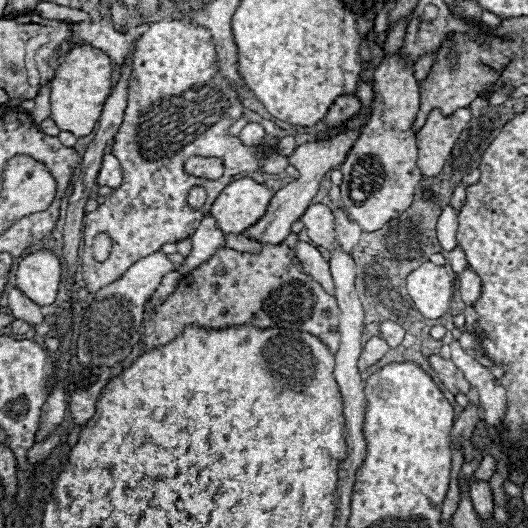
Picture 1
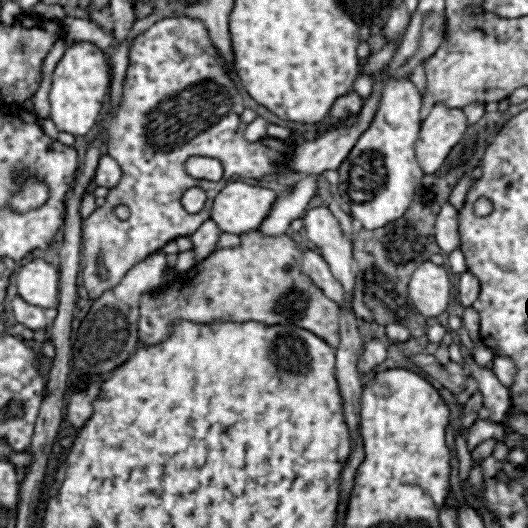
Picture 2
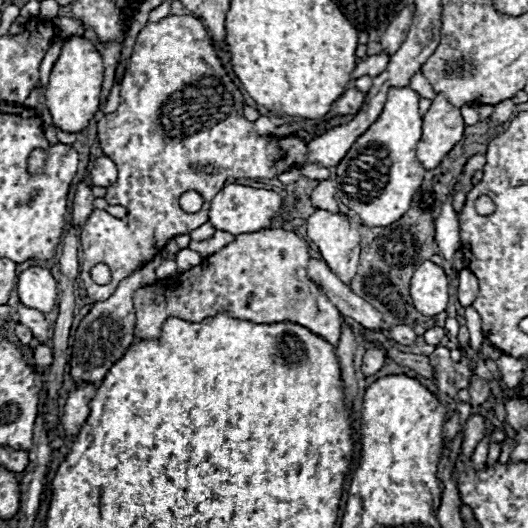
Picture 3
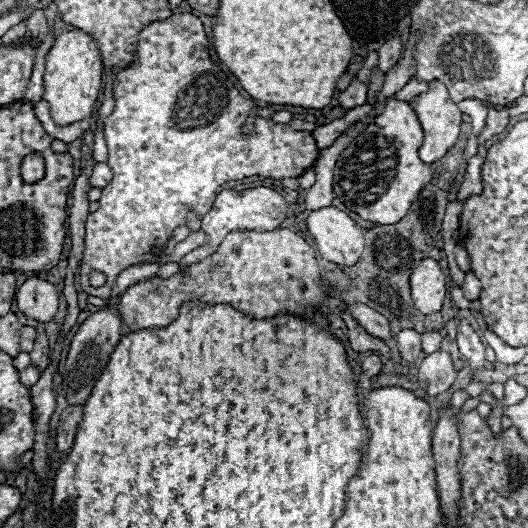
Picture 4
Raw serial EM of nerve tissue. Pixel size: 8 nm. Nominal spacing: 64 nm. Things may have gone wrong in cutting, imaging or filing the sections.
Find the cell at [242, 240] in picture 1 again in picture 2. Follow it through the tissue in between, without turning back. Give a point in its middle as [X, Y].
[227, 240]

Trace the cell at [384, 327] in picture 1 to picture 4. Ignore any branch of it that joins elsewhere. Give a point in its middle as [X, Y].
[409, 342]

